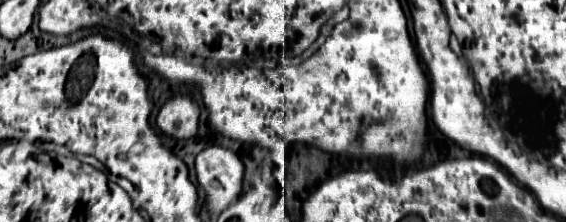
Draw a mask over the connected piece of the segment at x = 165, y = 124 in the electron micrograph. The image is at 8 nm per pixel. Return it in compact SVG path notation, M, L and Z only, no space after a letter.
M174 95L162 105L158 113L158 127L176 139L194 137L198 123L200 105L192 99L192 95Z

